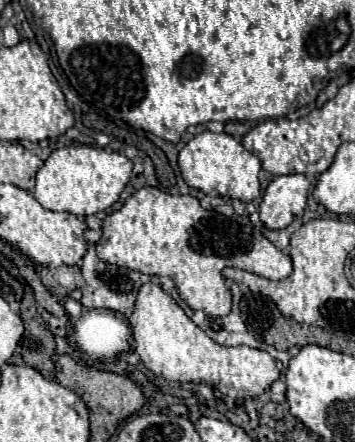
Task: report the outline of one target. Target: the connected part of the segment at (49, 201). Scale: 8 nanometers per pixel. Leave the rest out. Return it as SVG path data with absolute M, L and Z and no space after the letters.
M72 145L52 151L36 173L36 201L48 211L68 211L76 217L88 217L108 209L118 201L132 173L132 161L108 147Z

